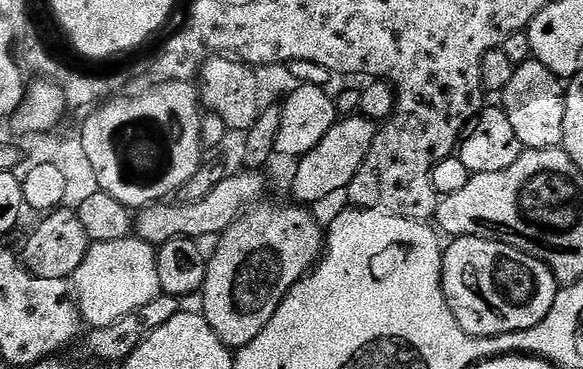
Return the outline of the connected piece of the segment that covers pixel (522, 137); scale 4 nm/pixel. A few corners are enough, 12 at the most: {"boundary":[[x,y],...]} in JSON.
{"boundary":[[535,58],[502,107],[524,148],[563,141],[565,81]]}

